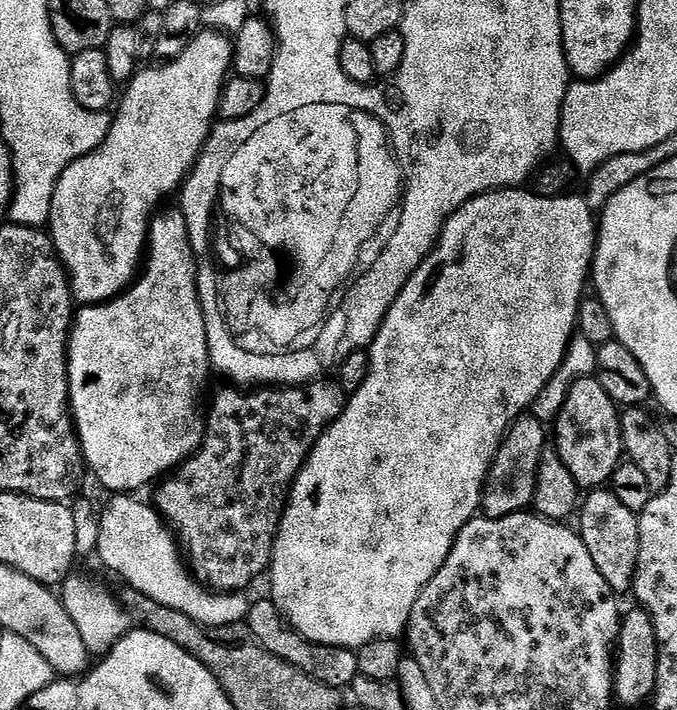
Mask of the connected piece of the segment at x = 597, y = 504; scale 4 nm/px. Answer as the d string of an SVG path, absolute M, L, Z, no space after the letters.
M592 490L583 497L578 512L578 531L584 540L594 566L606 578L613 592L631 593L636 583L636 569L640 566L640 518L637 512L630 510L611 490Z

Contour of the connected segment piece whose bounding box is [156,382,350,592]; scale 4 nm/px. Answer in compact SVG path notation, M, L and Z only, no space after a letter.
M313 382L307 386L264 386L259 390L245 390L240 386L222 389L212 412L212 428L210 424L206 447L185 460L159 485L160 493L156 496L159 515L169 525L184 531L192 547L191 563L194 568L196 563L195 571L213 589L240 592L251 580L269 571L292 487L304 469L312 447L344 413L350 399L343 384L324 383L328 382Z

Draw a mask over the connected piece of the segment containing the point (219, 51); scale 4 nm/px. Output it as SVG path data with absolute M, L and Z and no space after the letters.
M201 30L173 60L157 63L157 68L137 71L119 97L120 113L112 116L112 128L102 146L66 166L62 178L58 178L47 227L52 228L52 247L68 272L77 305L115 300L137 279L146 256L148 225L154 213L187 180L217 123L220 92L233 71L232 46L233 41L225 33Z

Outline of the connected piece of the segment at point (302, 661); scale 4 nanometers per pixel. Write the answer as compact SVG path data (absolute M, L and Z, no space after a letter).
M265 598L251 605L246 621L248 629L278 658L290 662L292 666L298 666L306 674L310 674L316 680L323 684L329 684L331 688L341 690L351 689L352 683L360 675L360 666L356 652L350 648L331 648L325 644L315 644L307 640L297 628L293 628L287 620L284 619L284 613L276 607L271 599Z

